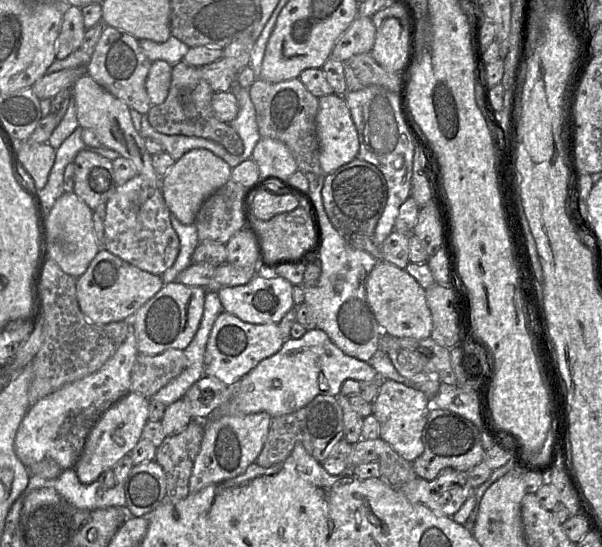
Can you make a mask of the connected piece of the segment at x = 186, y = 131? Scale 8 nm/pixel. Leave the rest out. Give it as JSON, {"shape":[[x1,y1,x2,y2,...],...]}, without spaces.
{"shape":[[180,61,172,66,172,79,167,98,163,103,151,106,147,113,148,121,159,133,205,138,219,143,229,154,240,156,244,151,243,141,229,123,215,117,212,109,213,94,211,86,201,76,200,67]]}

